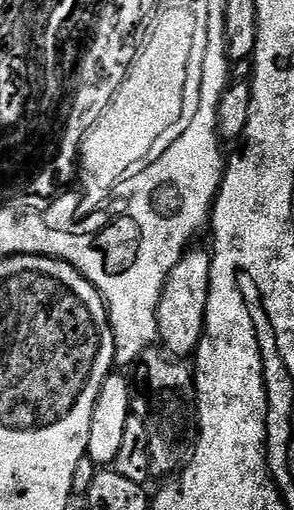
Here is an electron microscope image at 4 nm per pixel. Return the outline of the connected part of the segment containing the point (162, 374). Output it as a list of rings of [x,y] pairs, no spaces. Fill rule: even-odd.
[[[151,346],[151,348],[143,354],[141,360],[139,360],[136,365],[136,371],[138,371],[138,384],[136,380],[136,391],[133,393],[132,400],[136,405],[137,415],[141,416],[148,426],[148,434],[150,435],[150,441],[152,442],[152,473],[155,477],[166,476],[162,478],[170,478],[173,477],[170,476],[173,472],[174,475],[181,473],[182,469],[189,464],[194,456],[194,447],[198,445],[198,387],[194,385],[194,372],[192,371],[191,365],[189,368],[186,364],[189,363],[187,363],[185,359],[172,356],[165,350],[159,350],[157,347]]]

